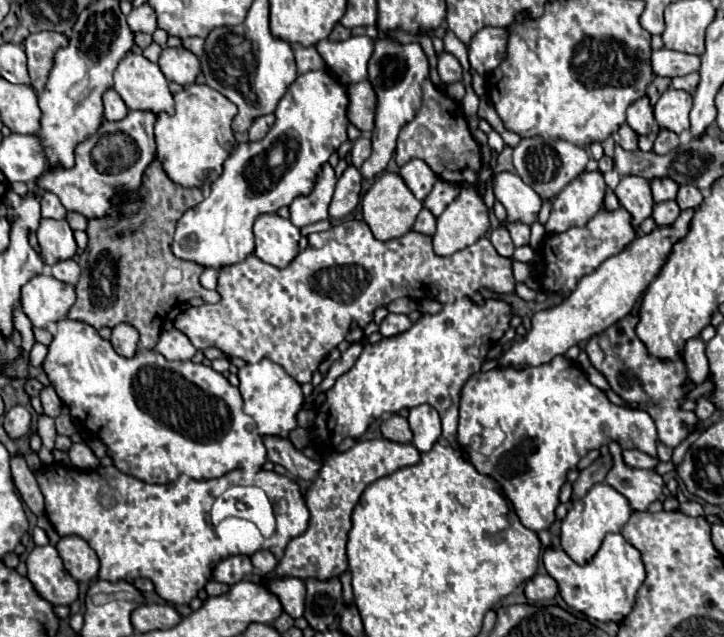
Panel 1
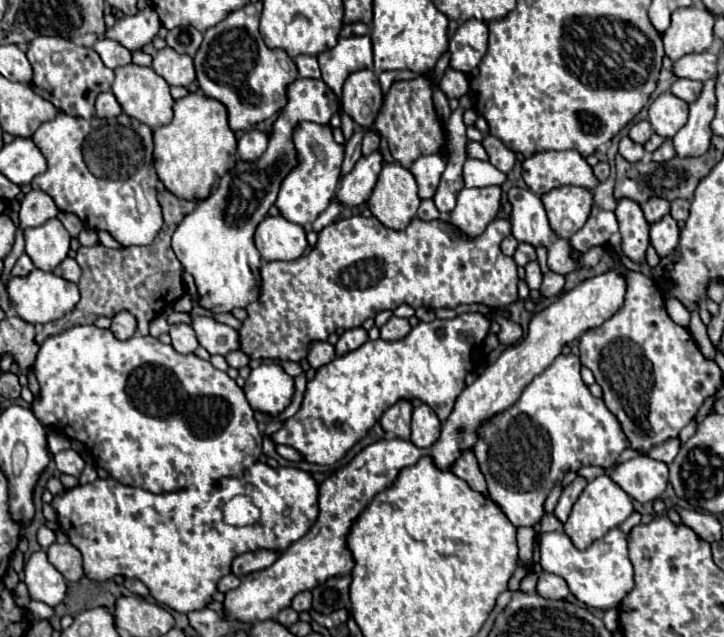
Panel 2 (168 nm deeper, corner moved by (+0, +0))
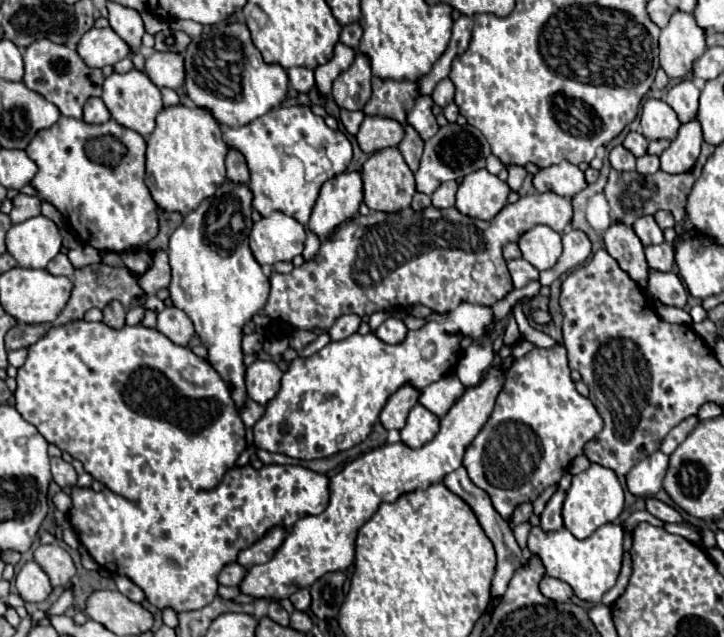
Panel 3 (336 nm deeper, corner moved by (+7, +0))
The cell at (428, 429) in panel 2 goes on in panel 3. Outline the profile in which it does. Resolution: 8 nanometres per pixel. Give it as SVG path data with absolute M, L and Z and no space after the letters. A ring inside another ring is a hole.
M415 404L409 412L405 428L401 430L401 440L411 448L421 448L429 440L433 440L437 432L439 432L439 416L435 416L421 404Z

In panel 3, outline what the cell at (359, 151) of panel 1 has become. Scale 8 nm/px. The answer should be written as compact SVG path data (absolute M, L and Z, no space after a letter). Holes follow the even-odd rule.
M365 116L357 132L359 148L367 154L373 154L387 146L397 146L403 140L403 124L397 120L387 120L383 116Z

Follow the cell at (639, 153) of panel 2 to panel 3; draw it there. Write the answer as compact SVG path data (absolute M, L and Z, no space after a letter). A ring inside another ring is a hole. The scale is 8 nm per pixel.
M615 146L609 154L609 160L617 172L633 172L635 170L635 156L629 150L625 150L623 146Z

